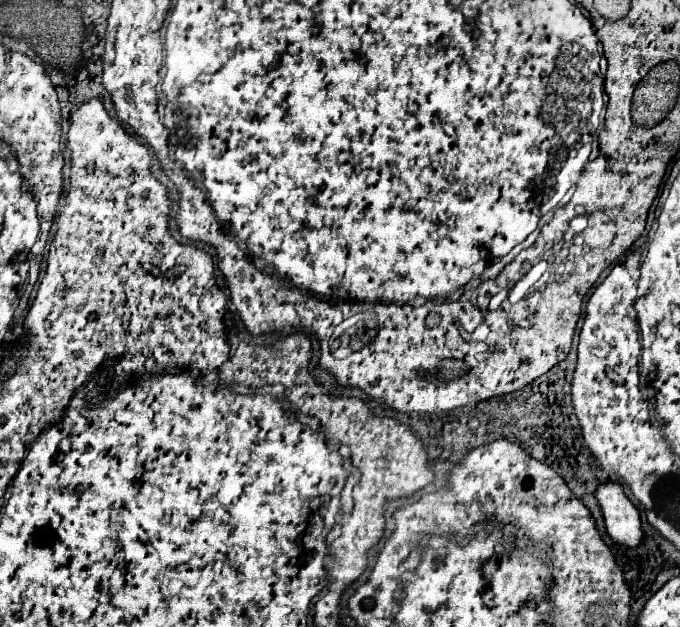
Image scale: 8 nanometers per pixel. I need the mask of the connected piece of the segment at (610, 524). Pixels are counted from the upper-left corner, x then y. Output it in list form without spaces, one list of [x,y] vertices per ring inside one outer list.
[[[608,481],[598,485],[596,499],[604,515],[604,525],[612,541],[638,547],[642,543],[642,527],[640,527],[640,513],[624,495],[624,489],[616,481]]]

